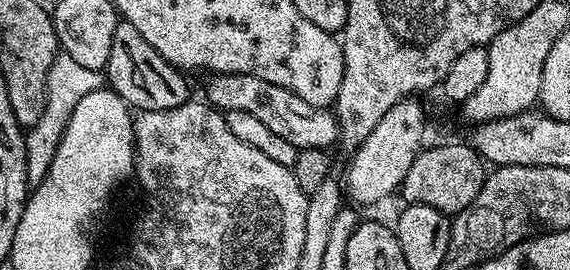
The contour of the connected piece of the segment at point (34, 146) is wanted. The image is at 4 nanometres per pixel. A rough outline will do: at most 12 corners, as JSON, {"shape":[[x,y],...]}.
{"shape":[[59,53],[40,121],[25,132],[26,181],[38,187],[83,97],[103,72]]}

